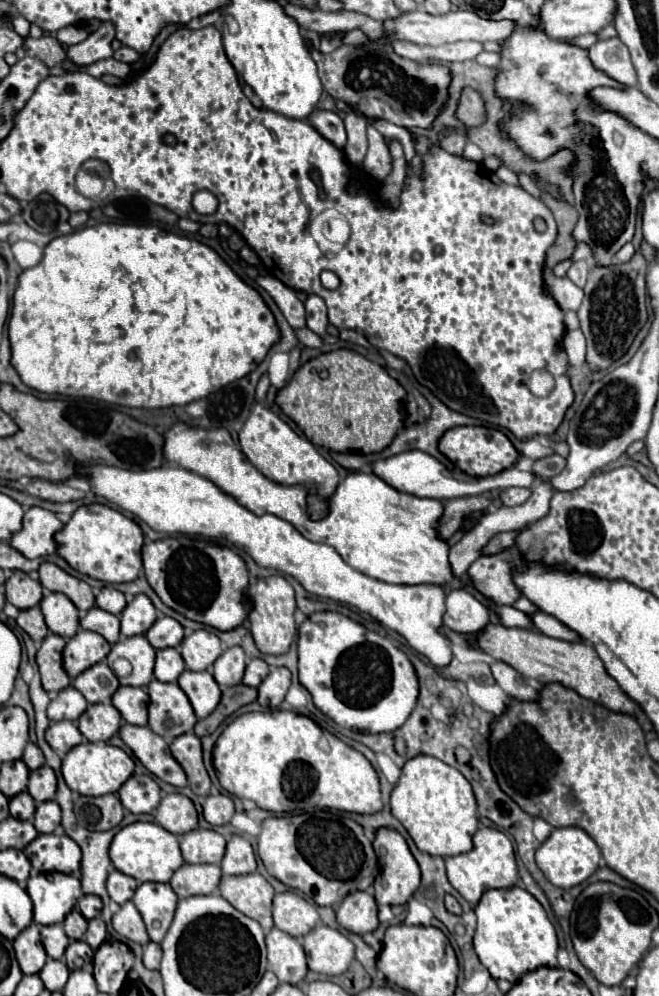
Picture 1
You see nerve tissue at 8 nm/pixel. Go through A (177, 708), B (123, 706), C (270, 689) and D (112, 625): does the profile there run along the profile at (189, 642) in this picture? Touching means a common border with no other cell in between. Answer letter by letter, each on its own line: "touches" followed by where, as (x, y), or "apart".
A: apart
B: apart
C: apart
D: apart

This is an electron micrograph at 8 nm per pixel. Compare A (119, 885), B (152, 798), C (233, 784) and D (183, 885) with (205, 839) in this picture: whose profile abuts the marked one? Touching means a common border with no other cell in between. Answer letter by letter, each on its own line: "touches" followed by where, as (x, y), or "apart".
A: apart
B: apart
C: apart
D: touches (201, 863)

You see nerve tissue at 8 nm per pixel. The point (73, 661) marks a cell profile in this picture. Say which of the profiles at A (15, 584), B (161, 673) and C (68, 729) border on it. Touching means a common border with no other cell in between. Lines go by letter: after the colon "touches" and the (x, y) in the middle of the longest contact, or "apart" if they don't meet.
A: apart
B: apart
C: apart

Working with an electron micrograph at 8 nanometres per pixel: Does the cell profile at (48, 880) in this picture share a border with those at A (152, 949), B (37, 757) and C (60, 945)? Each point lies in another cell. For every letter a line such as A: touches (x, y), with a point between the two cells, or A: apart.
A: apart
B: apart
C: touches (49, 924)

